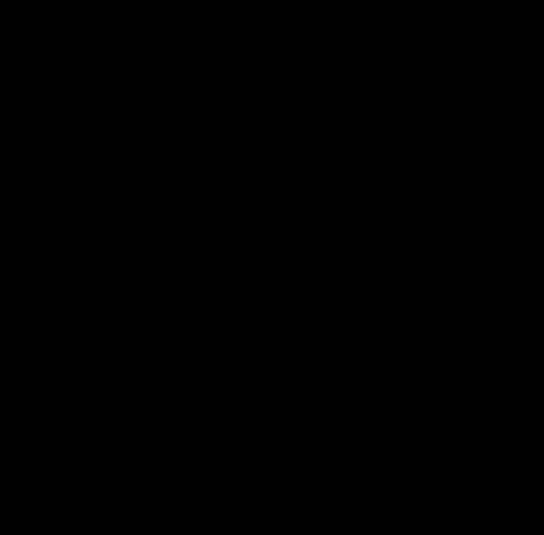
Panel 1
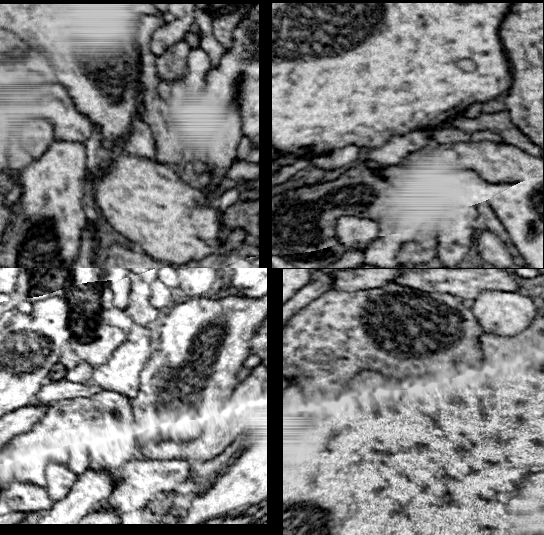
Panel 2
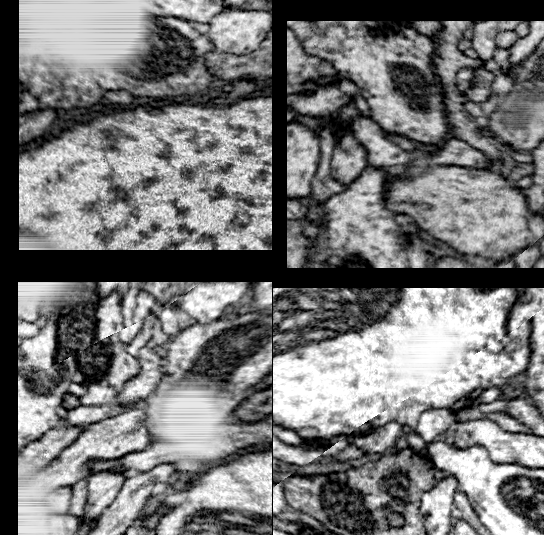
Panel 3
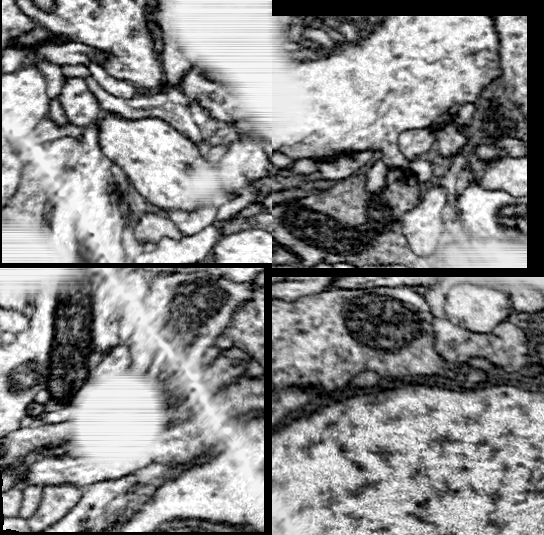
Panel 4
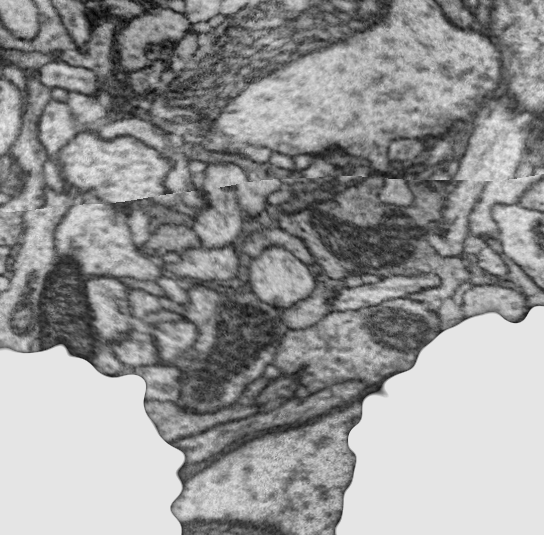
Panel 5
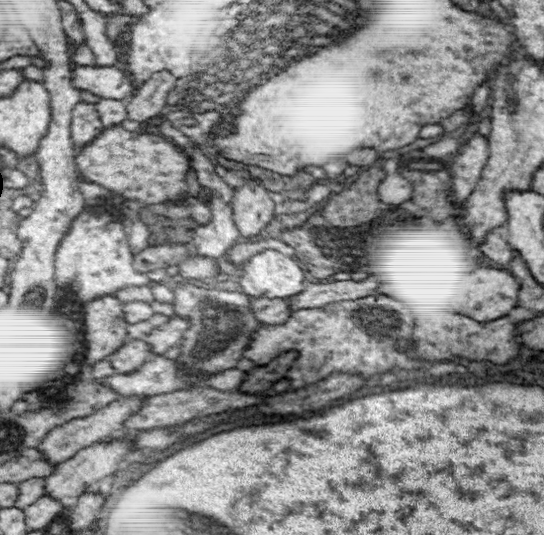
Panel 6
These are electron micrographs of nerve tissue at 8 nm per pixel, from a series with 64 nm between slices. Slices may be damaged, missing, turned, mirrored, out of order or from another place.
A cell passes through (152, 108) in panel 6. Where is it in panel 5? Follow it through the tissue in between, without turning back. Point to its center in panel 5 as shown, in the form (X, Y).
(139, 81)

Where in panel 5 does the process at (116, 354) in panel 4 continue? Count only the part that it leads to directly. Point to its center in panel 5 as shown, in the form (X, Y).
(142, 351)

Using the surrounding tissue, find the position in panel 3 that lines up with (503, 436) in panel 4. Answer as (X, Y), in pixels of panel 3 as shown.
(253, 144)

